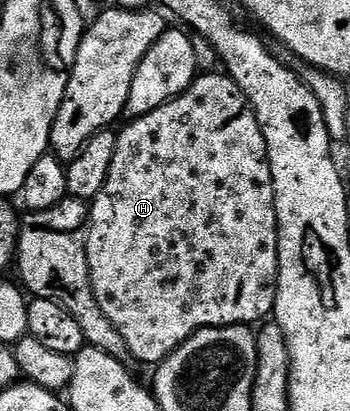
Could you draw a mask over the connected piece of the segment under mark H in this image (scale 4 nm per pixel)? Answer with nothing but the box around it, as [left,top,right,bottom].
[87,73,279,367]

